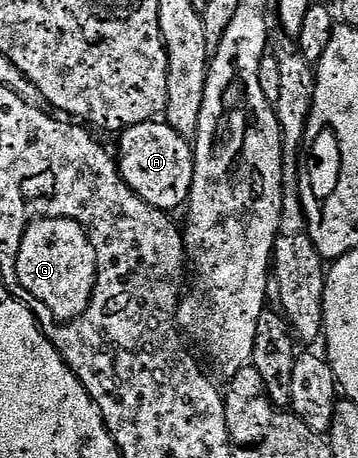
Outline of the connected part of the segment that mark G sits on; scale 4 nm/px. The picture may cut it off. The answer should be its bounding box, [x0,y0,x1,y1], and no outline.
[17,216,110,321]

